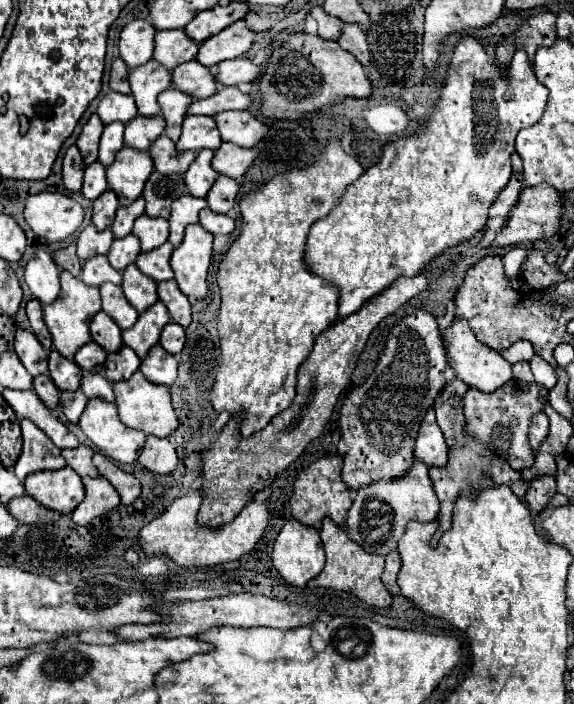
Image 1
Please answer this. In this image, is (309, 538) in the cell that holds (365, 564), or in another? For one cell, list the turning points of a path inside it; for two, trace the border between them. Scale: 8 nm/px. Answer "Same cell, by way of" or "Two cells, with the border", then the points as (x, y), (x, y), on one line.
Two cells, with the border (307, 586), (307, 584), (312, 579), (315, 579), (322, 572), (322, 569), (324, 569), (325, 567), (325, 553), (324, 548), (322, 547), (320, 532)

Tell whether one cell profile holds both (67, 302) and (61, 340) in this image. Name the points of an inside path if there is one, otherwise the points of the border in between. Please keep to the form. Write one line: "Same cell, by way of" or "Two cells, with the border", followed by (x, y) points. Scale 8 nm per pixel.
Same cell, by way of (68, 321)

